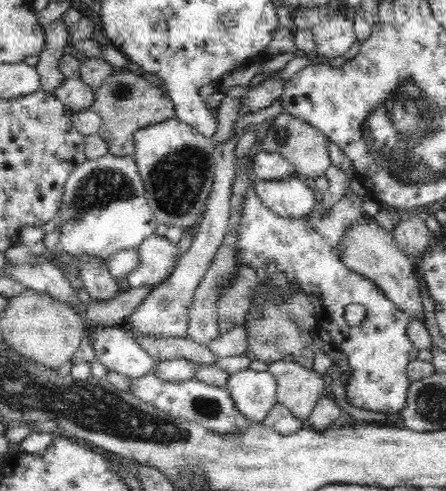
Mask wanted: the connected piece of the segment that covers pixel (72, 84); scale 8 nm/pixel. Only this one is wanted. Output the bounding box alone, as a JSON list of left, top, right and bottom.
[50,77,95,112]

